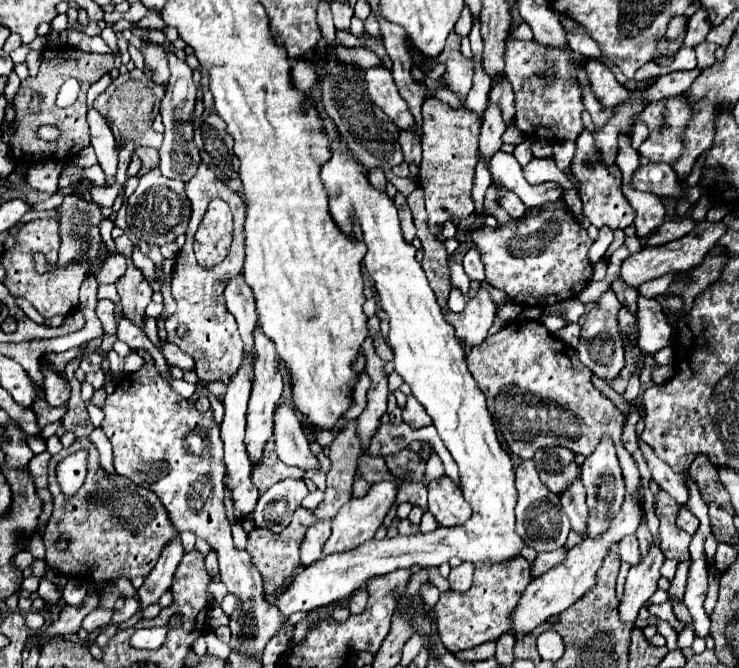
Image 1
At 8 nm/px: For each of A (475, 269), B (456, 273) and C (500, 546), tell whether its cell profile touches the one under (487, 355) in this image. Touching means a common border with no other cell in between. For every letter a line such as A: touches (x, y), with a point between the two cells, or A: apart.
A: apart
B: apart
C: touches (486, 404)

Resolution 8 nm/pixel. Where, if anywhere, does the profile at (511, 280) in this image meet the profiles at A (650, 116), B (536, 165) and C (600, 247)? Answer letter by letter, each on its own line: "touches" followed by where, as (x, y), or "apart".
A: apart
B: touches (567, 206)
C: touches (587, 253)

